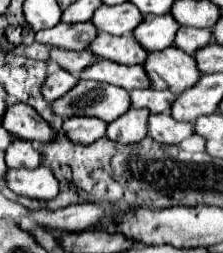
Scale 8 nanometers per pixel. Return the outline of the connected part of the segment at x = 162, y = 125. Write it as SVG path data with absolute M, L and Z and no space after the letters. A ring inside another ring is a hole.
M151 114L149 116L149 134L163 144L179 144L193 134L191 122L177 122L171 114Z

